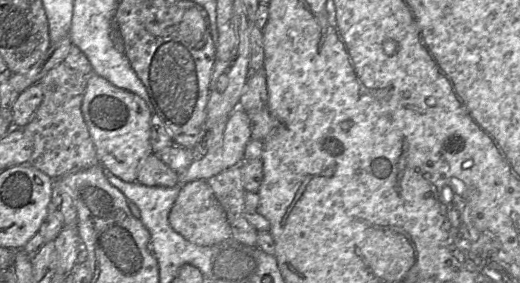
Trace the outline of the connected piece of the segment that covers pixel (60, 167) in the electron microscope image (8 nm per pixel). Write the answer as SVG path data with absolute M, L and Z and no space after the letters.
M62 62L36 83L43 91L43 99L30 122L24 127L33 145L33 153L28 164L51 179L61 179L68 174L99 164L82 114L86 78Z

